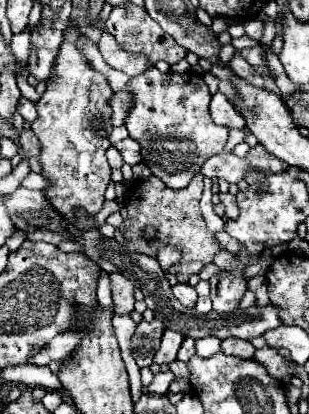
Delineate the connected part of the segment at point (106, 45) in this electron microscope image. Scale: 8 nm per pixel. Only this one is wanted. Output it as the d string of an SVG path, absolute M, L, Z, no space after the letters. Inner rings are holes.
M104 31L104 35L100 37L98 47L100 47L100 53L104 55L104 61L112 69L118 69L118 71L126 73L128 77L138 77L140 73L144 73L146 69L152 67L148 63L148 55L126 51L122 45L118 45L116 37L110 35L108 31Z

